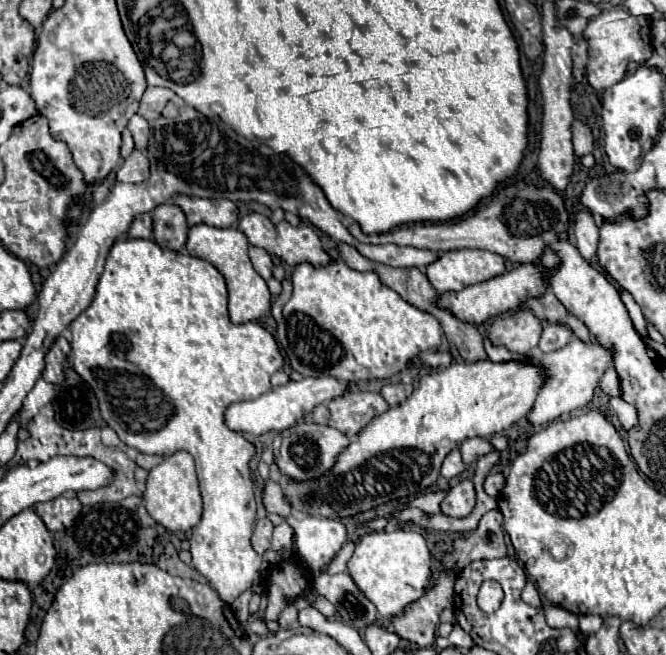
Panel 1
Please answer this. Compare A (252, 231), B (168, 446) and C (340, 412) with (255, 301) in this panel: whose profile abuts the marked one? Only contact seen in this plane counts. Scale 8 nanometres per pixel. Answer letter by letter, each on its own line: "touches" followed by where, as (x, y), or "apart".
A: touches (244, 234)
B: touches (225, 285)
C: apart

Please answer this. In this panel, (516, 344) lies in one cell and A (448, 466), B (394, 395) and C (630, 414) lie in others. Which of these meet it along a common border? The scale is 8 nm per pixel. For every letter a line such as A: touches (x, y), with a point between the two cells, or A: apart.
A: apart
B: apart
C: apart

